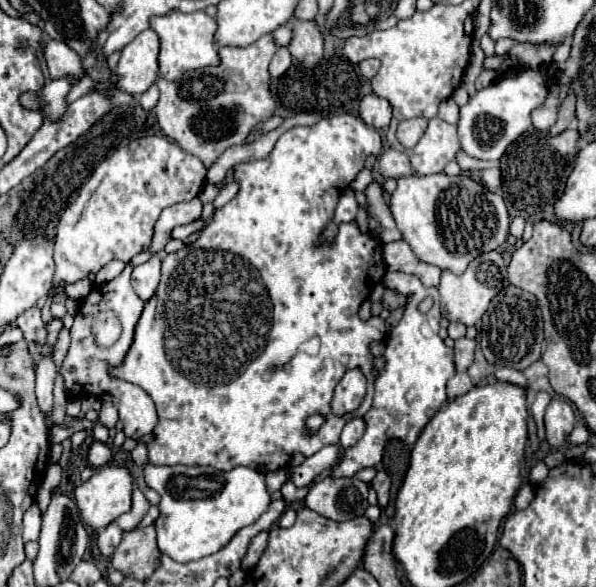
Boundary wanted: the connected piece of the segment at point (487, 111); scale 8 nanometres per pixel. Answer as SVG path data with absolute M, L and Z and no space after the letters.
M520 68L514 76L500 76L490 86L478 90L466 106L460 108L458 138L462 150L478 160L498 160L506 148L532 126L532 112L542 108L550 94L548 76L540 70Z

